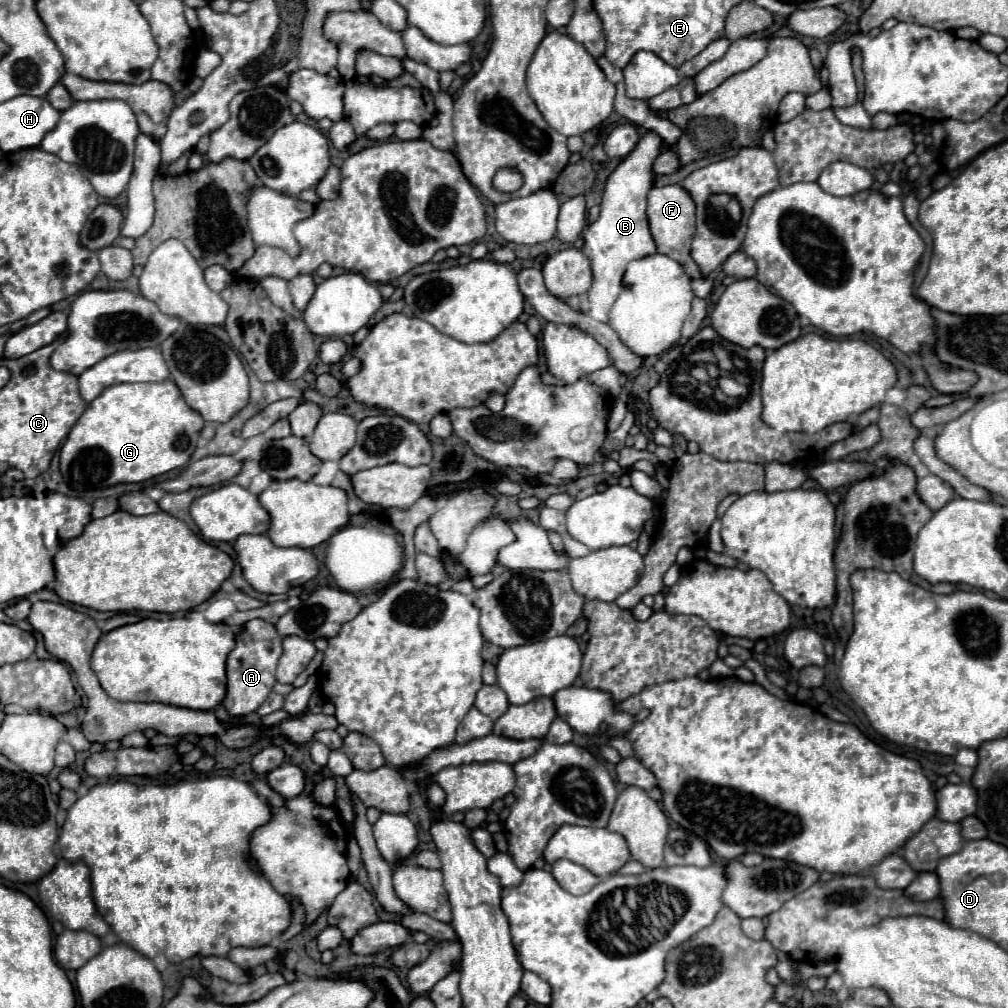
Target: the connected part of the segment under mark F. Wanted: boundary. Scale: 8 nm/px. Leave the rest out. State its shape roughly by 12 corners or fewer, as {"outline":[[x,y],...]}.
{"outline":[[681,185],[653,187],[647,217],[657,251],[701,279],[691,259],[695,203]]}

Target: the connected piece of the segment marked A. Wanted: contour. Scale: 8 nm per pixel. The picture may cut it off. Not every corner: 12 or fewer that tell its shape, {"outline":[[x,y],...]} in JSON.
{"outline":[[251,619],[227,657],[231,717],[259,709],[275,685],[283,637]]}

